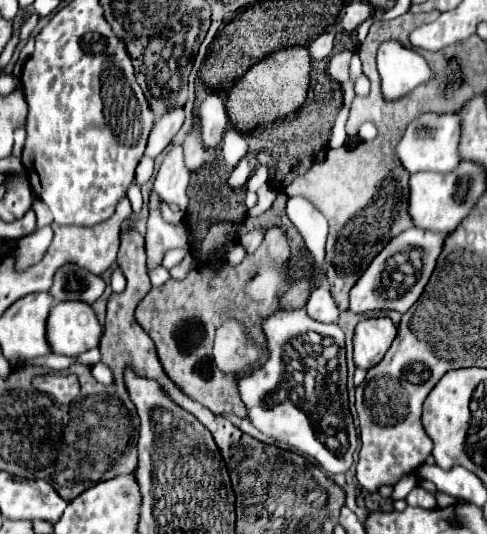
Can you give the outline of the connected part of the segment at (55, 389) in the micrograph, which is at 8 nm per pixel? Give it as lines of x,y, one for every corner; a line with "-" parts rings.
57,374
35,376
33,388
53,396
59,404
70,404
79,396
81,390
75,374
69,374
69,376
57,376

